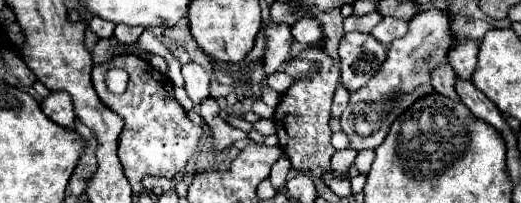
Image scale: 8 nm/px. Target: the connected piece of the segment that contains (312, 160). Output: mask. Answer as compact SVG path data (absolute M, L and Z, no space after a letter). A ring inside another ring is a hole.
M309 48L303 50L299 54L299 58L295 58L293 62L287 64L287 74L291 74L293 78L299 78L293 82L293 86L281 96L279 106L275 108L275 116L273 122L277 126L277 138L279 138L279 146L285 152L285 156L289 156L291 166L299 172L311 174L315 178L321 178L323 174L331 174L333 178L341 178L335 170L331 170L331 156L335 154L335 148L331 146L331 102L333 102L333 92L339 86L339 64L335 60L331 60L325 50L321 48ZM319 64L319 74L311 80L305 80L303 76L307 74L307 70Z

